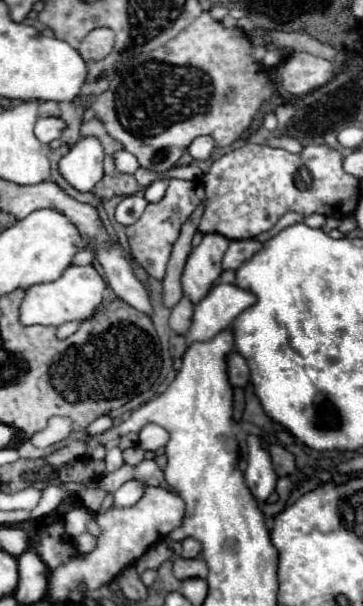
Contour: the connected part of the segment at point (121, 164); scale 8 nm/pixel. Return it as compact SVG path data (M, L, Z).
M118 151L114 155L114 159L116 159L116 169L122 173L136 173L136 169L140 167L138 159L128 151Z

